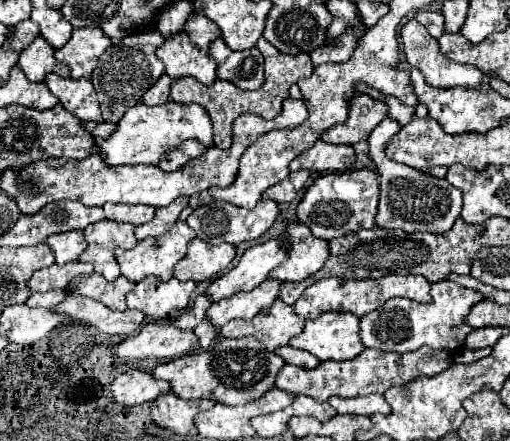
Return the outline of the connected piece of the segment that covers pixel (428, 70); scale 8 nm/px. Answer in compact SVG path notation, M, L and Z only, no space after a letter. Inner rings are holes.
M409 20L403 28L401 28L401 40L403 40L403 52L405 52L405 60L423 72L425 80L435 86L435 88L455 88L455 86L467 86L467 88L475 88L479 86L479 82L483 82L483 72L479 72L475 66L469 64L457 64L453 60L449 60L441 50L435 38L431 38L427 34L427 30L415 22Z

